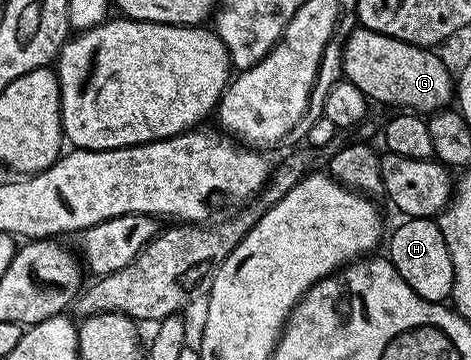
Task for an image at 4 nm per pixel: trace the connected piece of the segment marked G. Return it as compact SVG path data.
M363 26L351 32L348 41L344 43L342 72L351 84L362 90L369 101L400 104L396 106L404 110L415 110L420 114L445 109L454 96L452 72L439 60L435 51L395 40Z

